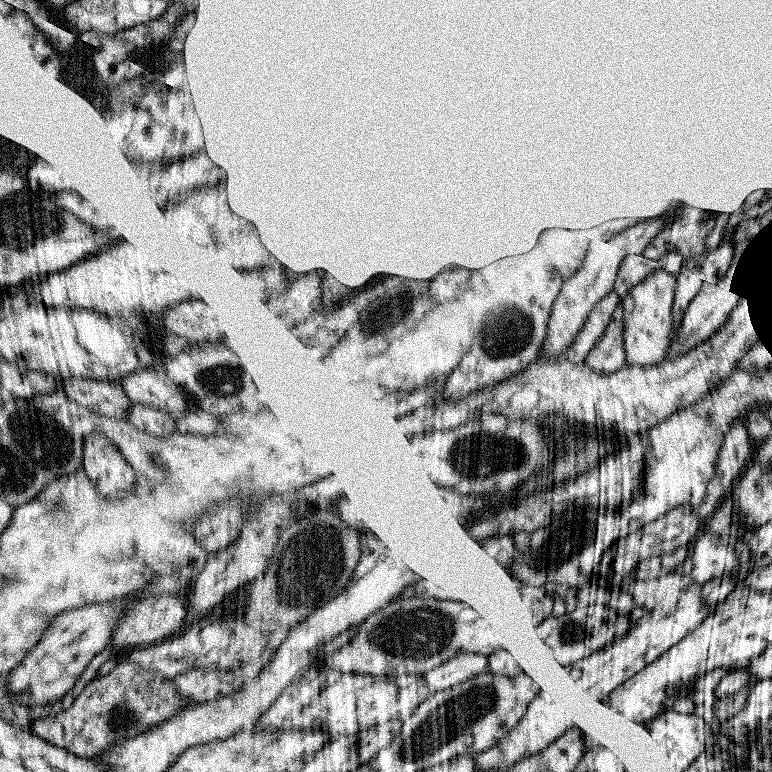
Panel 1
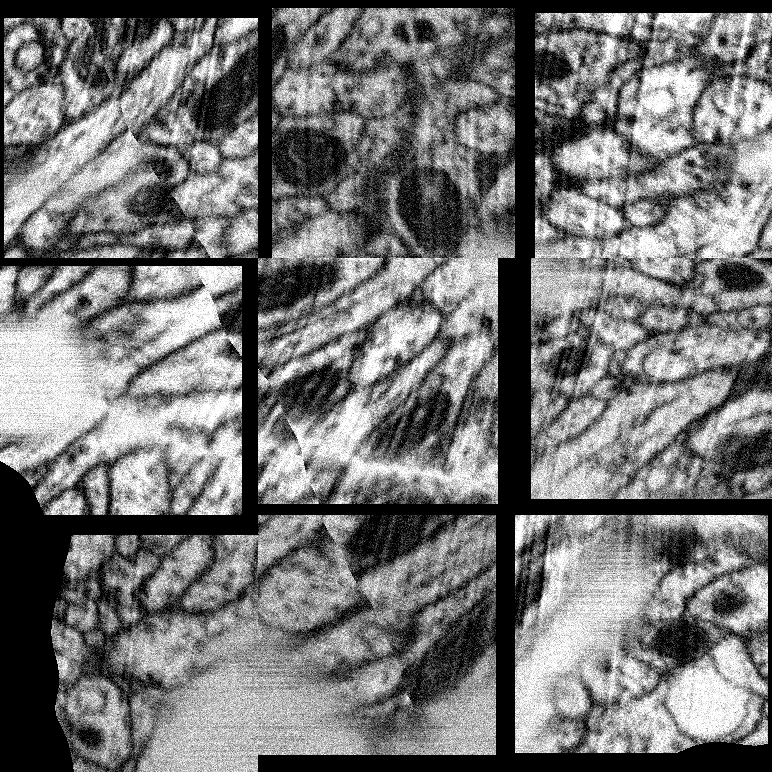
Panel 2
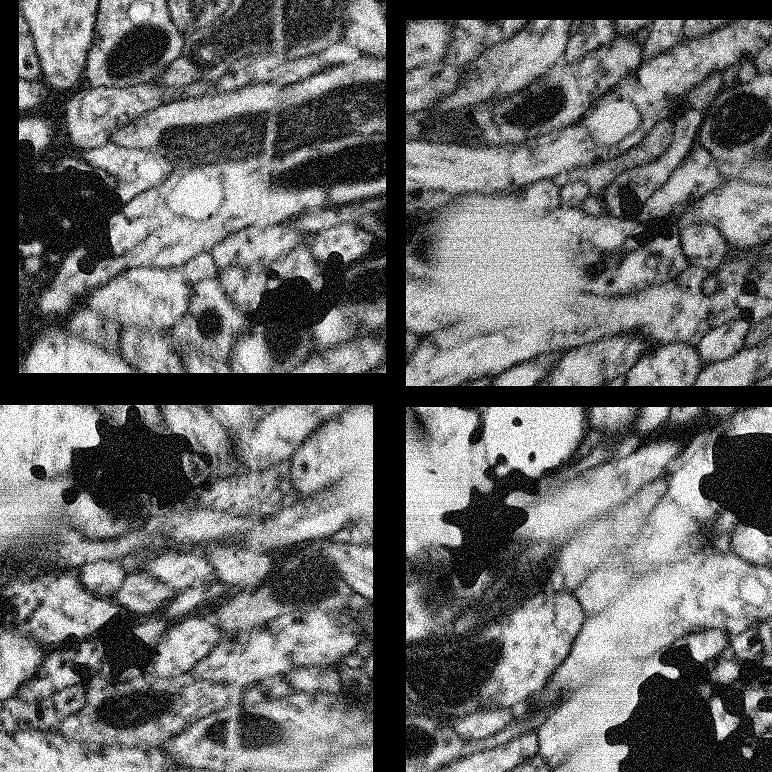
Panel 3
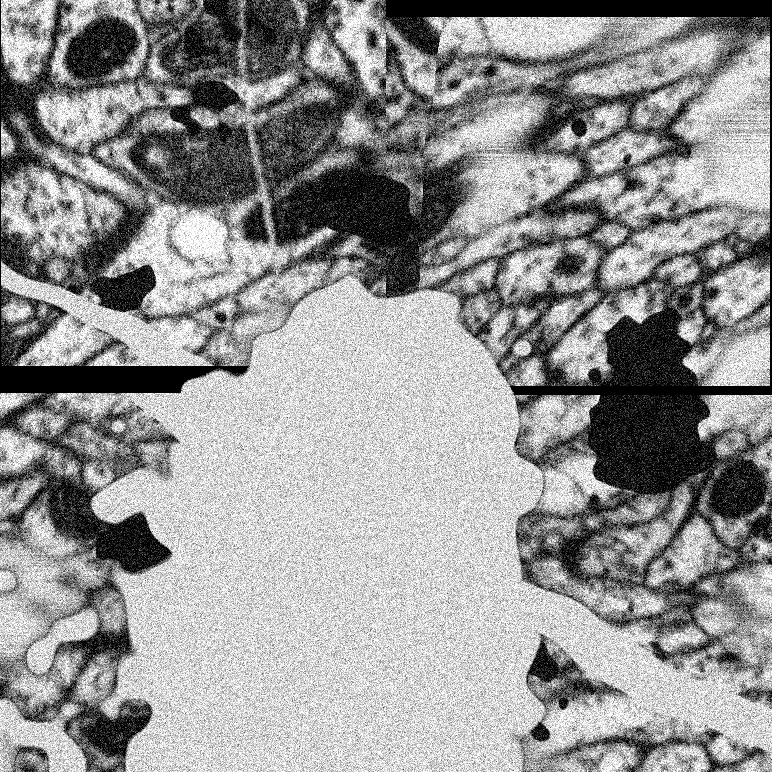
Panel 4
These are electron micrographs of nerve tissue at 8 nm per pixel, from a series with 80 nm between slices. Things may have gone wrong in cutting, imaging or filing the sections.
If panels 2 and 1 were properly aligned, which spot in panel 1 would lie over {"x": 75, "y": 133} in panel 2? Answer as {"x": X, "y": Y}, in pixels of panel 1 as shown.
{"x": 633, "y": 714}

